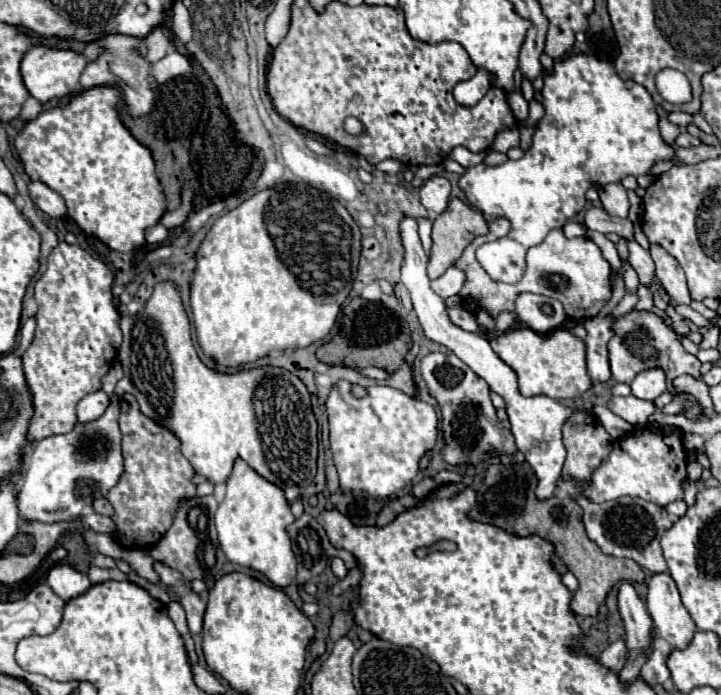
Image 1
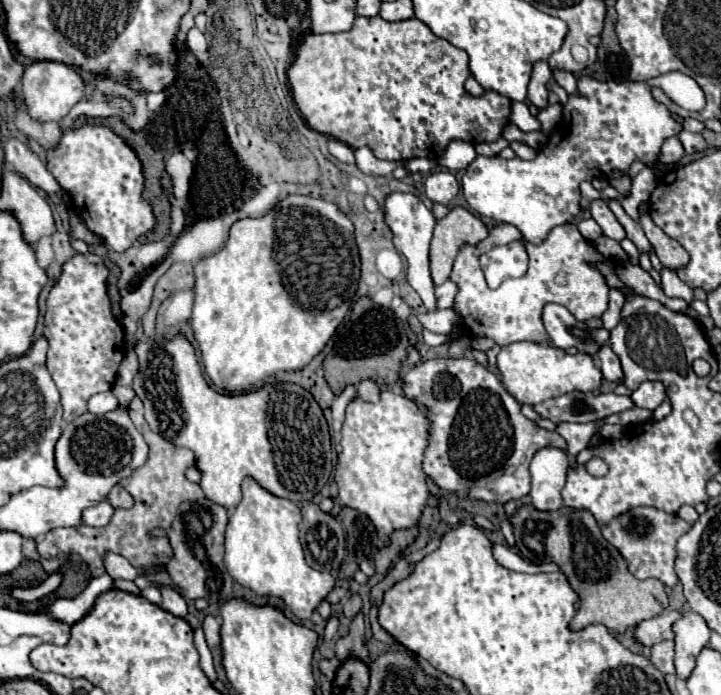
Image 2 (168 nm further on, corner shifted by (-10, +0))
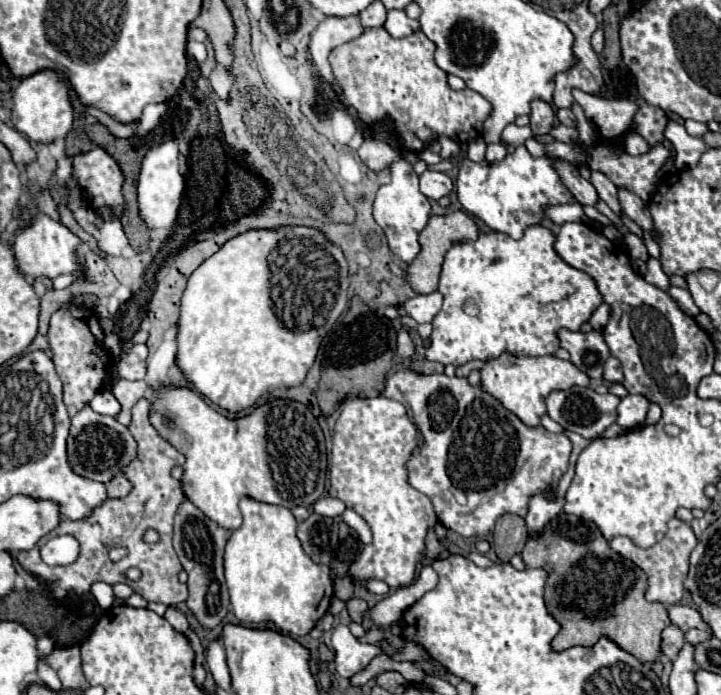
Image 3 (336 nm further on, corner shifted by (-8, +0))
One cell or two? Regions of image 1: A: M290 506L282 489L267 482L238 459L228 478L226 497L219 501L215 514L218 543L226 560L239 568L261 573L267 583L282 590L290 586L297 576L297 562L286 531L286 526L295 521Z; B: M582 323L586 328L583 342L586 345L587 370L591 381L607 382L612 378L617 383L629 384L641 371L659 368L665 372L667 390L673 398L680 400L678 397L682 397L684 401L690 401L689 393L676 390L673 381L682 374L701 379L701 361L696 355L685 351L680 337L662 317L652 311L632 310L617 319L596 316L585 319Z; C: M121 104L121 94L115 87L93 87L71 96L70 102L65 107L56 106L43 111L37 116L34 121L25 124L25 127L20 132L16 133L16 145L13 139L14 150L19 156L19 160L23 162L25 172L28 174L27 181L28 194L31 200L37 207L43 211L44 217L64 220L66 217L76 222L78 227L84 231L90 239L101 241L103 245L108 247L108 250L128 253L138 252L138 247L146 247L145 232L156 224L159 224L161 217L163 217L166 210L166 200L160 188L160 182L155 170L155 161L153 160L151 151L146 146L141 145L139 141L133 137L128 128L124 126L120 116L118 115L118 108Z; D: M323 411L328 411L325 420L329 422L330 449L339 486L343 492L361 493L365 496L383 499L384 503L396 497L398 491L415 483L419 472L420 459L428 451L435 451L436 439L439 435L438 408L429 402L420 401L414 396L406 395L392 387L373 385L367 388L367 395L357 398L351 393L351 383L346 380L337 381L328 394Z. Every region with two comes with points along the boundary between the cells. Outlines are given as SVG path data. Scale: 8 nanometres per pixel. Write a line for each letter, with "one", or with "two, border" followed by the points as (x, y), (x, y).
A: one
B: two, border (616, 319), (611, 324), (613, 335), (607, 342), (611, 377)
C: two, border (29, 180), (41, 180), (55, 190), (65, 202), (67, 216)
D: one

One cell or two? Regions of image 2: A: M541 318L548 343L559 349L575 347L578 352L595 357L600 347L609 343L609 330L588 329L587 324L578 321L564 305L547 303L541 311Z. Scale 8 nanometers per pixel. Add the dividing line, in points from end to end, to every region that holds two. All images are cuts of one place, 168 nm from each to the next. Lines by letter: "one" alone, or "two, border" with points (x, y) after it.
A: one

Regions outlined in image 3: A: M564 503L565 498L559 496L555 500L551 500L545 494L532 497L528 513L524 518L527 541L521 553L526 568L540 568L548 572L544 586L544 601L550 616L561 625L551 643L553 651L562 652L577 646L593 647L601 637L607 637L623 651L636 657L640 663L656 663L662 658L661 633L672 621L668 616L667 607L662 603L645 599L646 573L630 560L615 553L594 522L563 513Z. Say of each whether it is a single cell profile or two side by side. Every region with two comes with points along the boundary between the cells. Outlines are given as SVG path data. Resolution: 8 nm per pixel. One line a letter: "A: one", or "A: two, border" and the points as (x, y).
A: two, border (561, 513), (552, 518), (537, 537), (527, 538)

